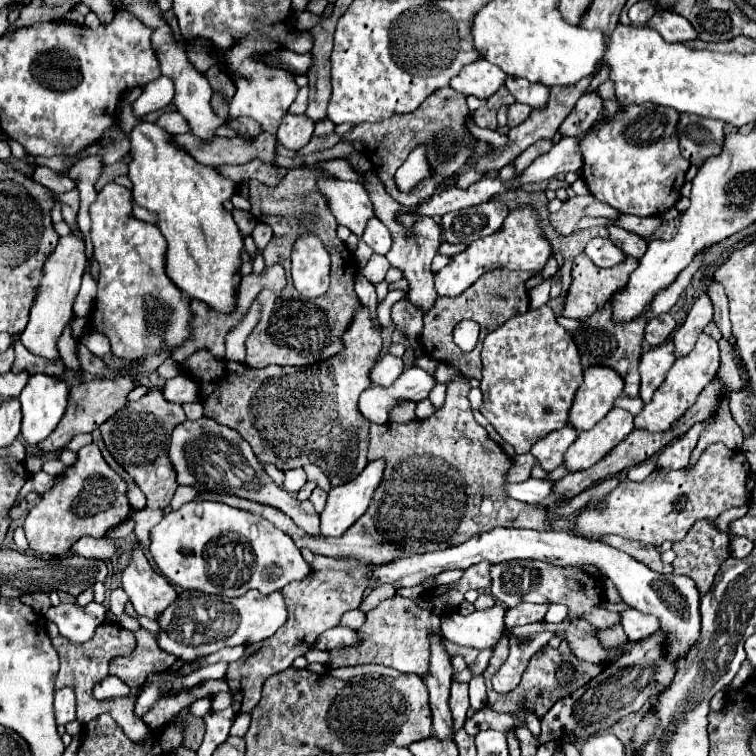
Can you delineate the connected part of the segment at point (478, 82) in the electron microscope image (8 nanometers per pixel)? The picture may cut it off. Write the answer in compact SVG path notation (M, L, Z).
M478 59L468 67L464 67L460 75L452 79L450 87L466 97L474 95L480 99L488 99L504 85L504 81L506 81L506 73L500 67L488 63L486 59Z

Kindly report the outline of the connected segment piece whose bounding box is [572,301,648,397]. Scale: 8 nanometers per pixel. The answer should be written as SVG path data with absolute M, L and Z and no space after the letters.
M608 301L602 311L592 313L588 319L580 319L584 323L584 331L572 331L572 339L578 347L580 361L584 367L592 365L604 365L610 369L616 369L620 377L624 379L624 393L628 397L638 397L640 389L640 375L638 375L638 363L642 355L642 341L644 341L644 327L648 323L646 315L640 315L640 319L634 319L634 323L612 323L612 301Z

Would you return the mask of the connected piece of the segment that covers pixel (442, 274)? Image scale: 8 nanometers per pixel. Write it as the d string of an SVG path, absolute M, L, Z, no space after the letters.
M518 207L508 213L508 219L502 225L502 231L478 239L472 243L464 253L458 253L452 257L452 261L440 269L434 275L434 285L438 295L444 297L456 297L462 291L466 291L482 273L486 273L490 267L506 267L506 269L528 269L532 275L542 273L544 261L548 259L552 247L544 237L544 231L540 229L536 215L530 207Z

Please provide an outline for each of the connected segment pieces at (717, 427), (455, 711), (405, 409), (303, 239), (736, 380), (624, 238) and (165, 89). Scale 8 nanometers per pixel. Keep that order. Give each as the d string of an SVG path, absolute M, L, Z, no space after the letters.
M724 395L724 403L720 403L720 411L716 411L716 415L712 415L712 419L706 421L704 425L706 427L700 435L700 441L692 452L689 464L685 469L690 469L699 459L704 449L712 443L724 443L732 451L742 447L744 437L742 437L740 427L736 427L736 421L732 419L732 413L728 409L728 395Z
M452 683L448 707L450 707L450 713L452 713L452 729L458 731L464 725L466 711L470 707L470 703L468 703L468 685Z
M406 401L406 403L398 405L398 407L394 407L392 413L390 413L390 421L396 421L396 423L410 423L410 421L416 421L418 417L416 417L414 409L416 409L416 403L412 403L412 401Z
M302 233L296 237L292 255L292 285L308 299L316 299L326 293L330 283L330 255L322 241L314 233Z
M720 339L718 347L720 347L720 369L716 375L718 375L720 383L724 383L724 389L730 395L732 391L738 391L742 387L738 361L734 357L734 347L726 339Z
M608 225L606 228L609 231L609 239L628 256L639 260L646 252L647 244L637 234L614 225Z
M160 77L146 87L142 87L142 95L132 103L132 109L138 117L164 109L174 99L174 83L168 77Z

